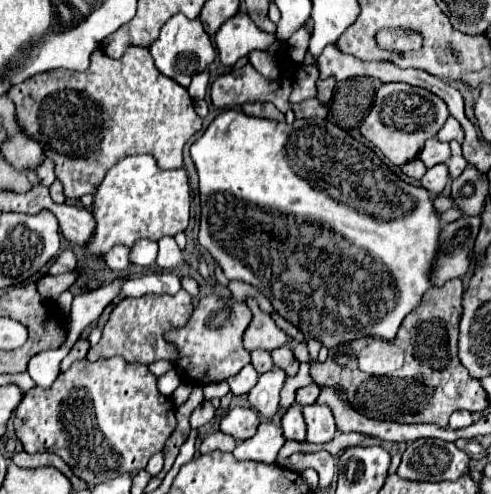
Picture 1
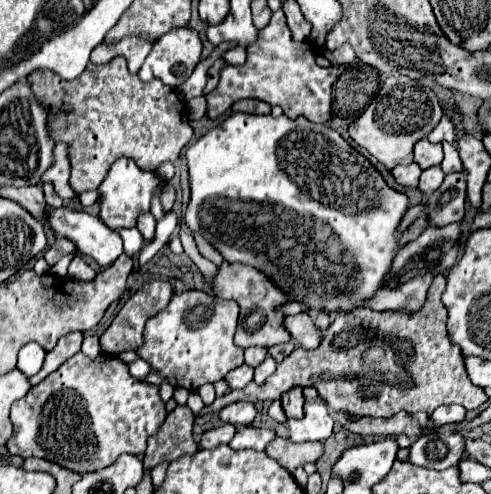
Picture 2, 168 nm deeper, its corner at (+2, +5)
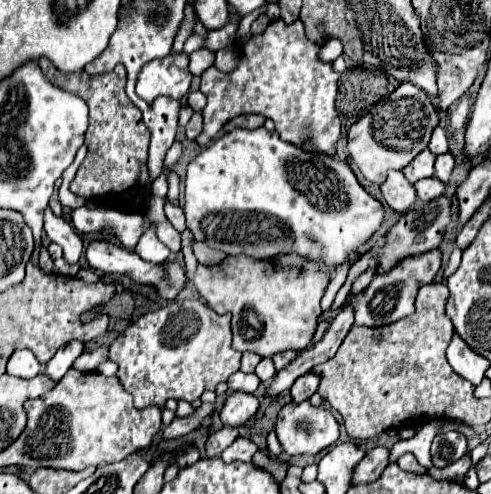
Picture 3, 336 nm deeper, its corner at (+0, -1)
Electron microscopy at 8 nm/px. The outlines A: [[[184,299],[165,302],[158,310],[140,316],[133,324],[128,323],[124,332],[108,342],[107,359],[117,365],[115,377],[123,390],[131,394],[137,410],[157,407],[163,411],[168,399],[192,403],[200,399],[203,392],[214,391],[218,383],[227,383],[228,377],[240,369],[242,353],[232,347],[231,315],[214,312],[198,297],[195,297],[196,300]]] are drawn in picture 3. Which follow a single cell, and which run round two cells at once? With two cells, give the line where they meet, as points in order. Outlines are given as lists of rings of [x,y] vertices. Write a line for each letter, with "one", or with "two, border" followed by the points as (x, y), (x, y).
A: one

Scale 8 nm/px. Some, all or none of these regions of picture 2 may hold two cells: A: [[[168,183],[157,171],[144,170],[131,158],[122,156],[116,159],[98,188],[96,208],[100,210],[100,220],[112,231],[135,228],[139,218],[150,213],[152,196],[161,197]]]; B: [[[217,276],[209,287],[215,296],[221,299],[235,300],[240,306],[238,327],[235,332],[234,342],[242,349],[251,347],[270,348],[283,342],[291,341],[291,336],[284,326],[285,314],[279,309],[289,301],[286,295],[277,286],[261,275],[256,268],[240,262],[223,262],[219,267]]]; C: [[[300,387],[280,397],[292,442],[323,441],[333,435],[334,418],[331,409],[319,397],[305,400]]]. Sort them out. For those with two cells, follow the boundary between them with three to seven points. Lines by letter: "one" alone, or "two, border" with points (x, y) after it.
A: one
B: one
C: two, border (305, 400), (302, 405), (303, 415), (298, 419), (291, 418), (287, 421)

